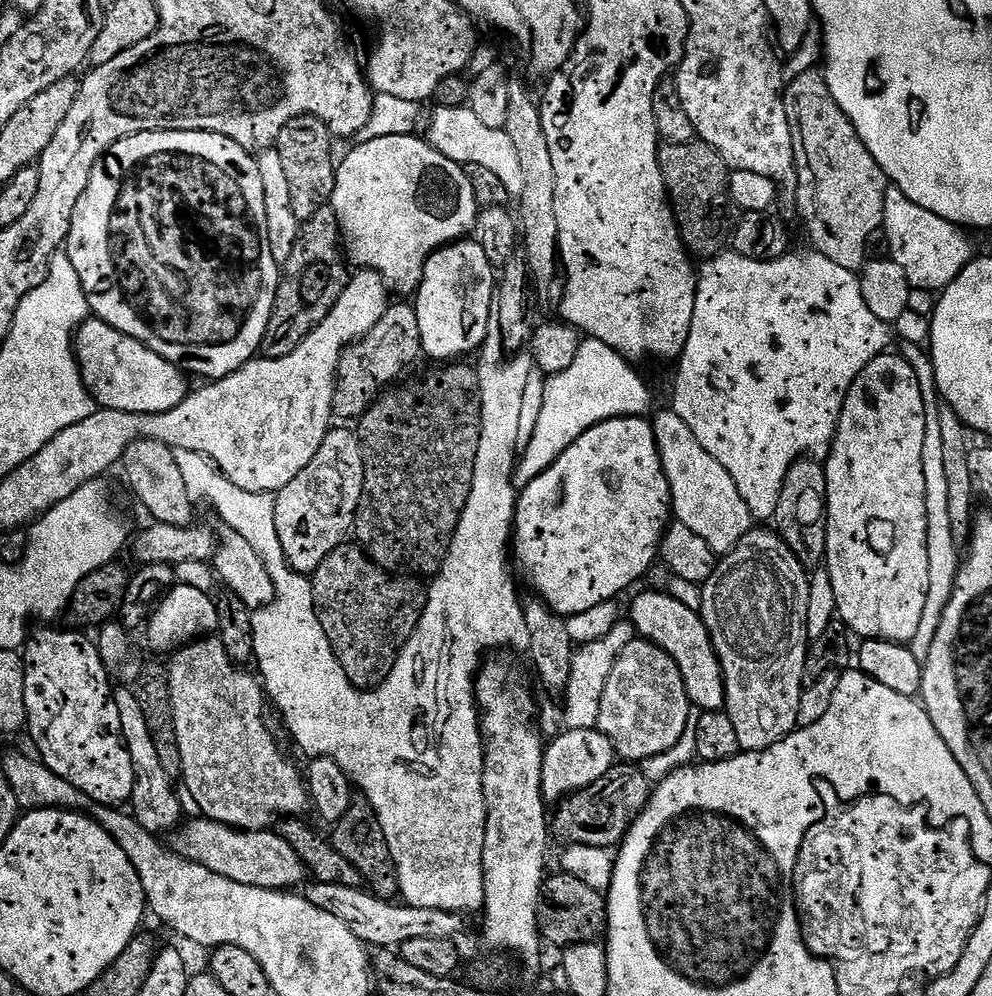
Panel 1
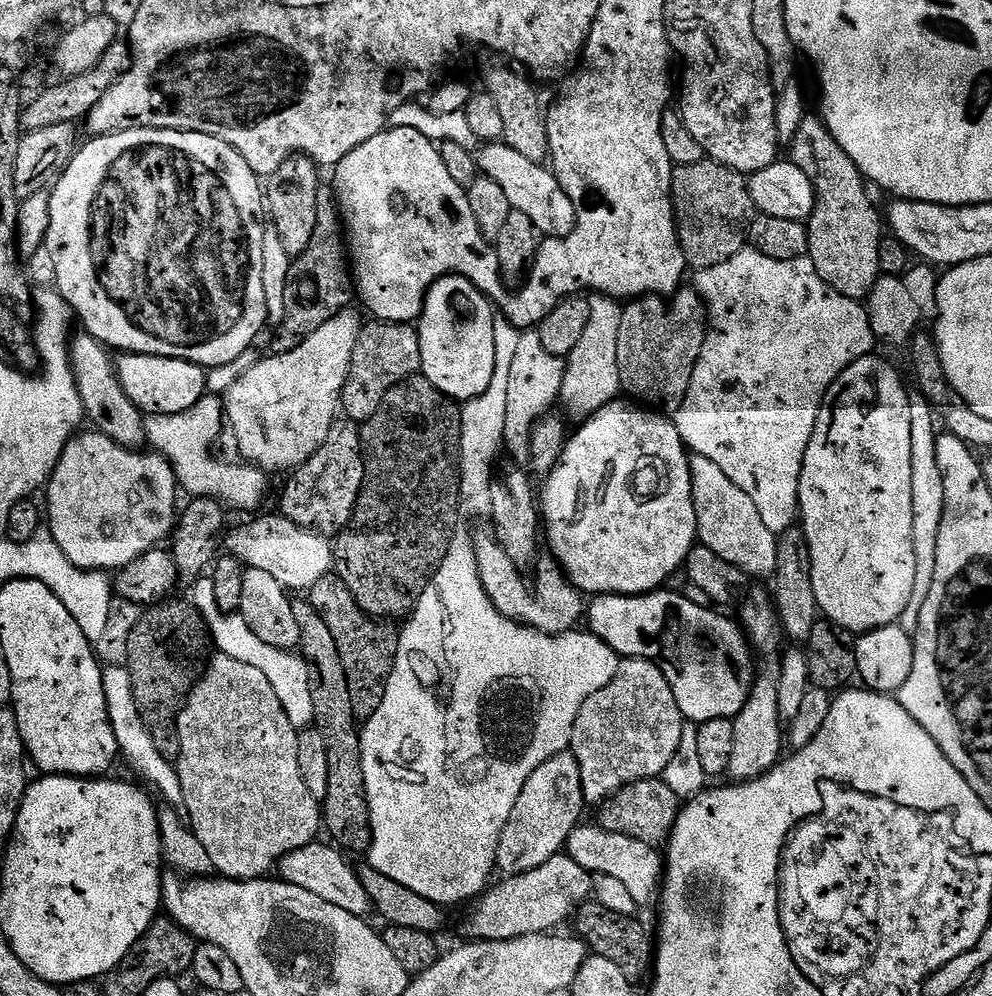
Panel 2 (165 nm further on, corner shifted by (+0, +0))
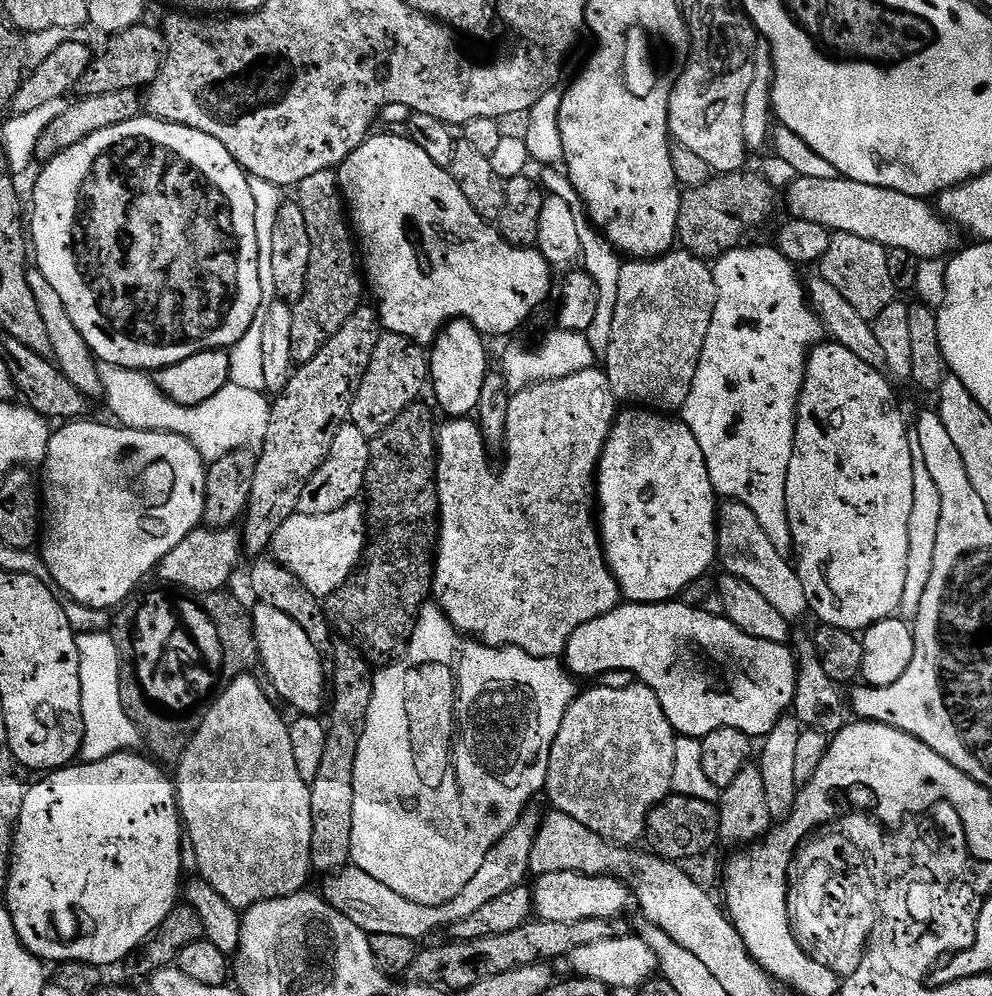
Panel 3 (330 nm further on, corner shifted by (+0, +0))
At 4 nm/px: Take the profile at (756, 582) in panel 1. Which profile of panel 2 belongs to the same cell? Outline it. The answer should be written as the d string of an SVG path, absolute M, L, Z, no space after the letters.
M750 588L743 593L744 605L740 608L738 620L744 629L744 635L748 637L753 653L762 663L759 665L756 682L752 685L752 693L746 706L732 720L734 755L730 757L730 766L726 773L727 779L732 782L757 780L759 776L766 775L780 763L782 759L780 751L786 748L786 732L778 712L778 682L782 652L780 643L785 643L786 637L781 629L780 618L769 589L767 592L764 588Z

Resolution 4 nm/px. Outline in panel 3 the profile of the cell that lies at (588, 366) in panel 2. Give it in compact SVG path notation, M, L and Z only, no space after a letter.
M544 166L539 171L538 183L540 187L547 190L551 195L565 200L570 206L570 210L574 210L576 215L578 238L582 241L582 268L583 271L590 274L590 278L594 278L594 282L600 291L598 314L594 317L594 322L590 322L586 335L592 349L598 354L603 354L608 351L612 341L612 331L614 330L614 308L618 306L618 274L622 263L621 253L612 247L612 243L604 237L604 233L589 220L584 202L580 199L578 190L574 190L567 171L556 166Z

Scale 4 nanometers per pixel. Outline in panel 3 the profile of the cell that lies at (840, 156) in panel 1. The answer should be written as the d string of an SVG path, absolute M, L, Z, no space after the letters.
M837 232L830 242L830 250L826 250L823 260L818 265L819 275L824 277L862 318L874 321L886 306L897 303L898 293L893 280L890 279L890 269L886 266L888 249L876 244L873 240L858 238L854 234Z

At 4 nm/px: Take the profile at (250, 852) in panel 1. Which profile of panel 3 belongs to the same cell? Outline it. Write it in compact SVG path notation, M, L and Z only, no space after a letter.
M525 811L520 821L492 847L490 854L486 854L485 860L482 861L478 874L474 874L474 878L470 878L466 887L454 894L450 902L442 902L438 906L422 906L418 902L410 902L410 898L394 894L390 886L377 882L375 878L370 878L370 874L366 874L366 870L355 866L332 872L325 879L328 881L324 884L322 895L331 908L346 914L346 918L350 918L354 926L367 932L369 937L395 934L401 938L423 942L431 932L436 932L439 928L448 930L452 924L477 913L491 899L501 897L505 892L514 890L528 880L526 878L530 876L531 851L534 850L536 835L539 834L542 823L541 813L532 811Z

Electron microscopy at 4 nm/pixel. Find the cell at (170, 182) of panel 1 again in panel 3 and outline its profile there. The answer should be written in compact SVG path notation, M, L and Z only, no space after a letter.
M142 114L130 122L106 126L106 130L82 138L78 146L62 150L62 154L41 168L44 169L32 188L30 248L34 253L34 264L42 270L50 286L54 286L62 302L66 302L66 311L70 313L78 334L82 334L86 346L90 346L92 355L100 364L155 374L161 368L174 366L199 352L230 350L240 341L242 334L250 330L254 318L261 315L266 297L262 294L262 282L258 282L258 230L254 226L254 194L250 194L250 177L218 138L210 138L210 134L202 134L202 130L190 126L171 124L157 116Z

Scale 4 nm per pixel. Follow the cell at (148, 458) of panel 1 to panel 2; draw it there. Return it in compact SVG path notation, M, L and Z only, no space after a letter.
M80 330L71 337L68 357L72 363L72 373L76 376L84 415L90 424L92 420L91 427L126 449L143 449L148 439L148 434L144 429L145 413L141 412L138 406L134 406L126 390L122 390L122 382L116 376L116 365L109 349L99 344L90 333Z

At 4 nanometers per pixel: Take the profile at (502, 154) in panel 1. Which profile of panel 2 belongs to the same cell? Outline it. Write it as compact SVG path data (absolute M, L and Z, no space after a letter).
M488 142L479 149L478 163L483 175L498 182L502 190L506 190L506 198L510 198L513 212L527 214L530 222L534 222L537 232L548 238L568 236L576 225L576 204L571 195L562 190L556 173L543 163L514 150L503 142Z

